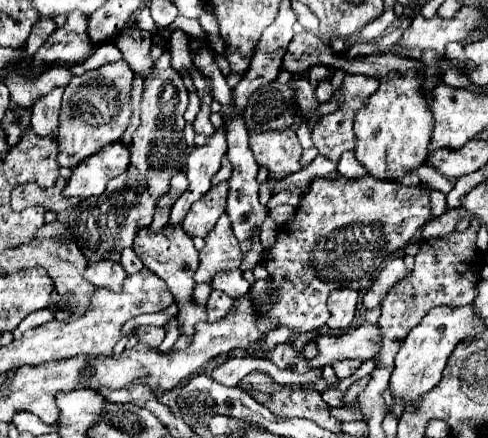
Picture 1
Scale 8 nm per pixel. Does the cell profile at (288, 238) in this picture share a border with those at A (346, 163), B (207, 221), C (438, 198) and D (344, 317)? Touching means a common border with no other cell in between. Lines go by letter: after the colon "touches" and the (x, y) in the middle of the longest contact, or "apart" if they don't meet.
A: touches (353, 177)
B: apart
C: touches (430, 204)
D: touches (329, 295)

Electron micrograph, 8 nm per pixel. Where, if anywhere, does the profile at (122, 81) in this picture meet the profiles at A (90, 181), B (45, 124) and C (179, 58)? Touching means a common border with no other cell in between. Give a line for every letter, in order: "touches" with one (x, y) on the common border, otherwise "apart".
A: touches (95, 152)
B: touches (59, 111)
C: apart

